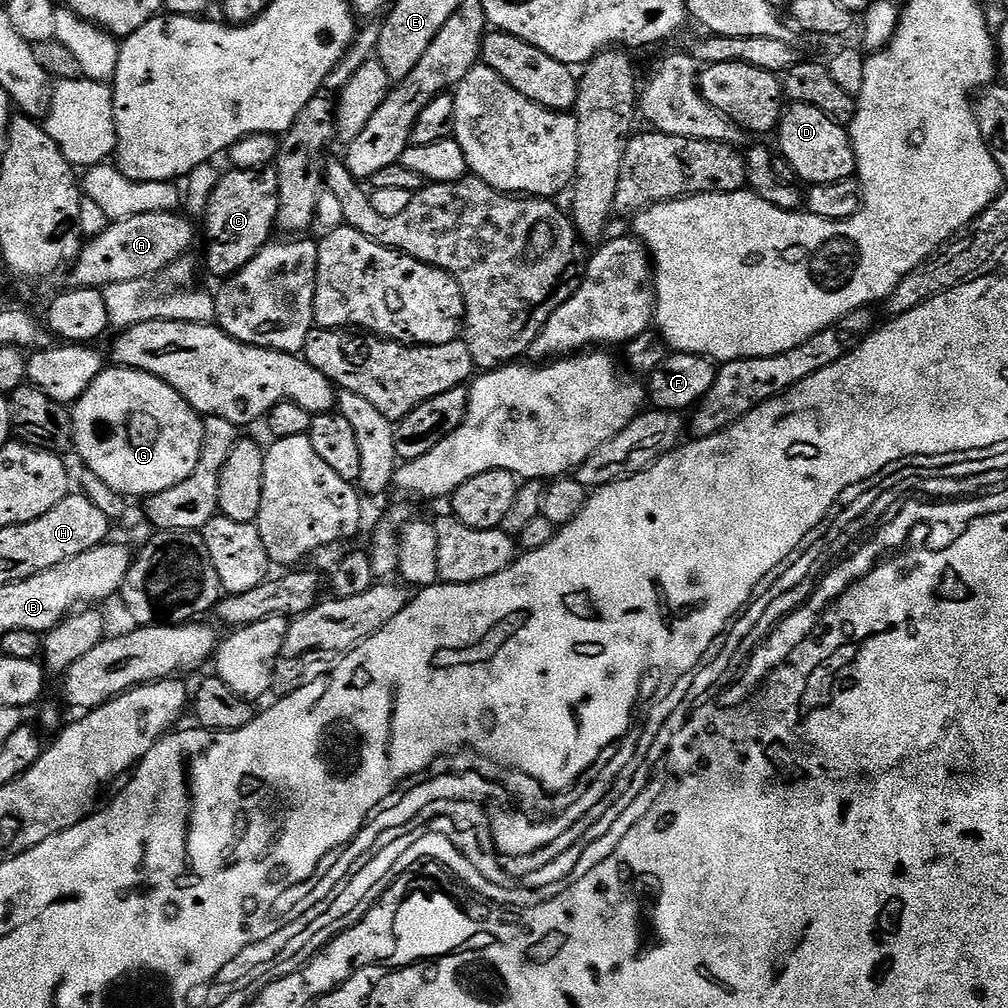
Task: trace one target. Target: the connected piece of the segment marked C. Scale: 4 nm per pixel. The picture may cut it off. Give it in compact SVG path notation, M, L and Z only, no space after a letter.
M231 170L221 180L215 181L216 189L209 200L208 213L202 220L202 236L208 239L204 248L203 259L208 259L206 268L219 278L233 276L250 258L254 258L273 239L279 210L278 174L274 170Z

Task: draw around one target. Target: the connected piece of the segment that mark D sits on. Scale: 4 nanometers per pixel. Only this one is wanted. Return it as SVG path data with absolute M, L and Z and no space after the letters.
M792 104L780 118L780 152L788 164L805 180L805 185L829 184L853 179L857 175L856 152L852 148L849 129L839 120L831 120L826 113L809 104Z

